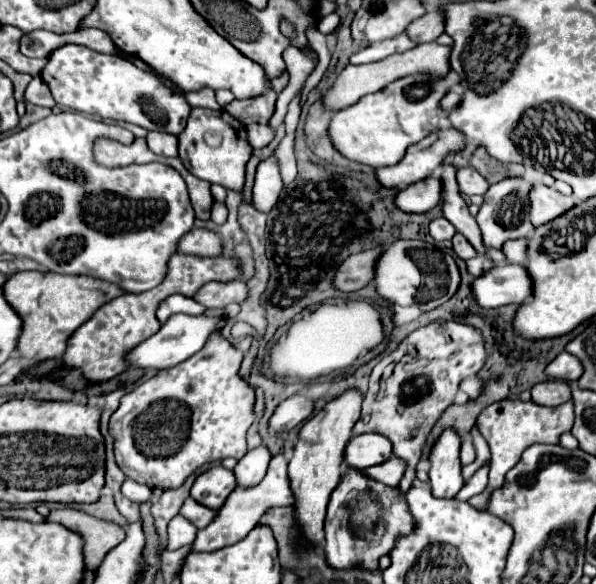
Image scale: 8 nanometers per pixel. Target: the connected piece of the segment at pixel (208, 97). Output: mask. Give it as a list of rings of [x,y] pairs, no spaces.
[[[210,88],[185,93],[185,98],[191,107],[204,107],[208,109],[221,109],[216,101],[215,92]]]

